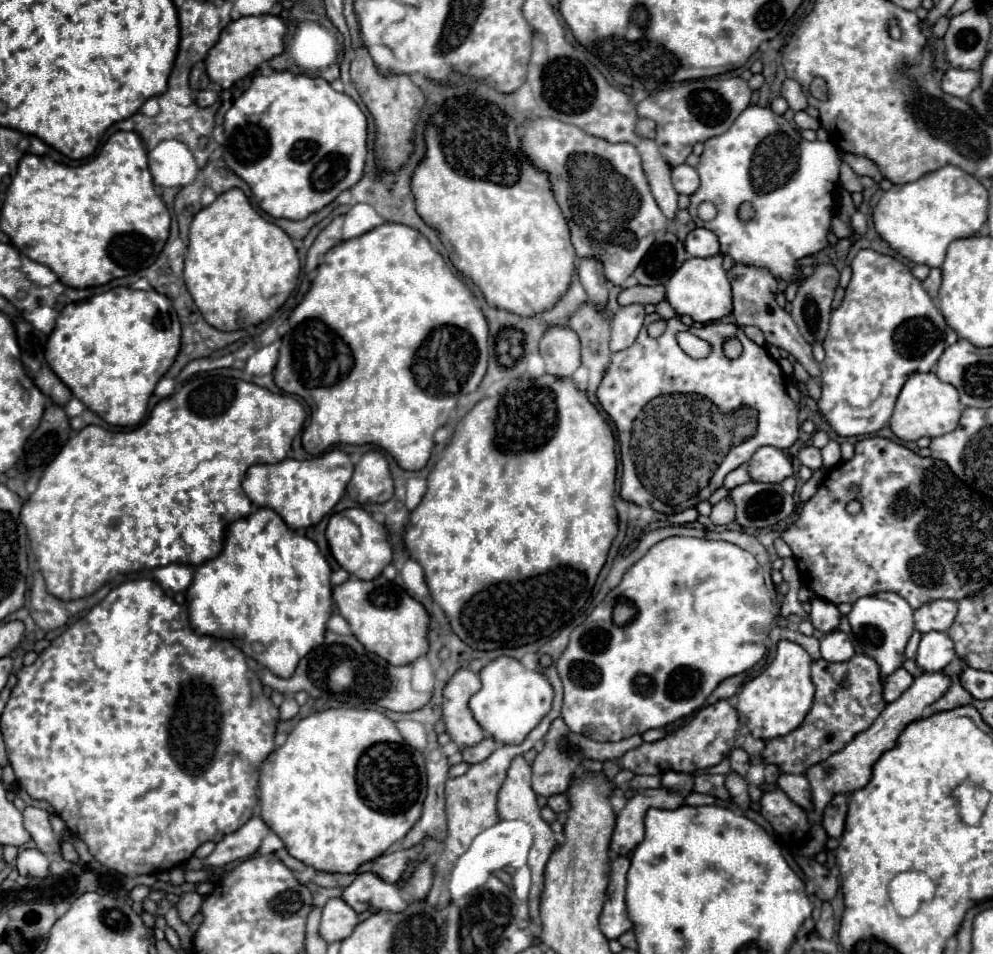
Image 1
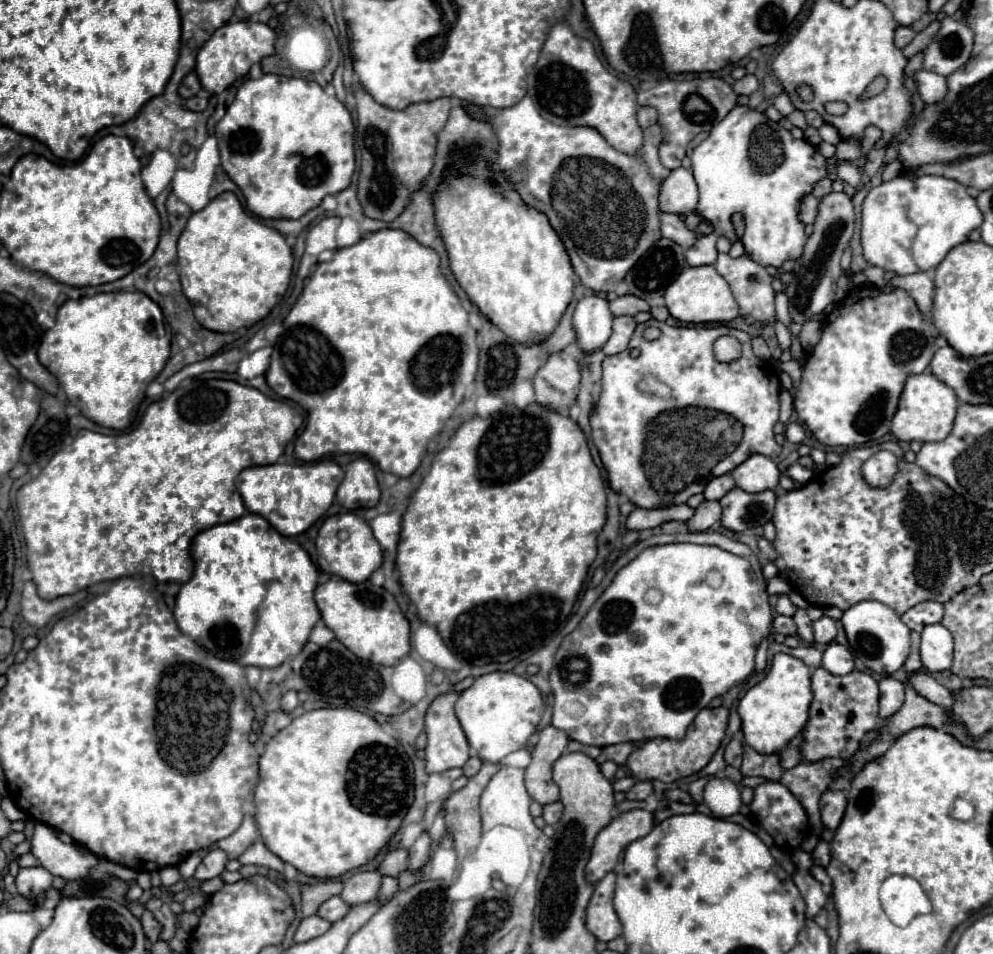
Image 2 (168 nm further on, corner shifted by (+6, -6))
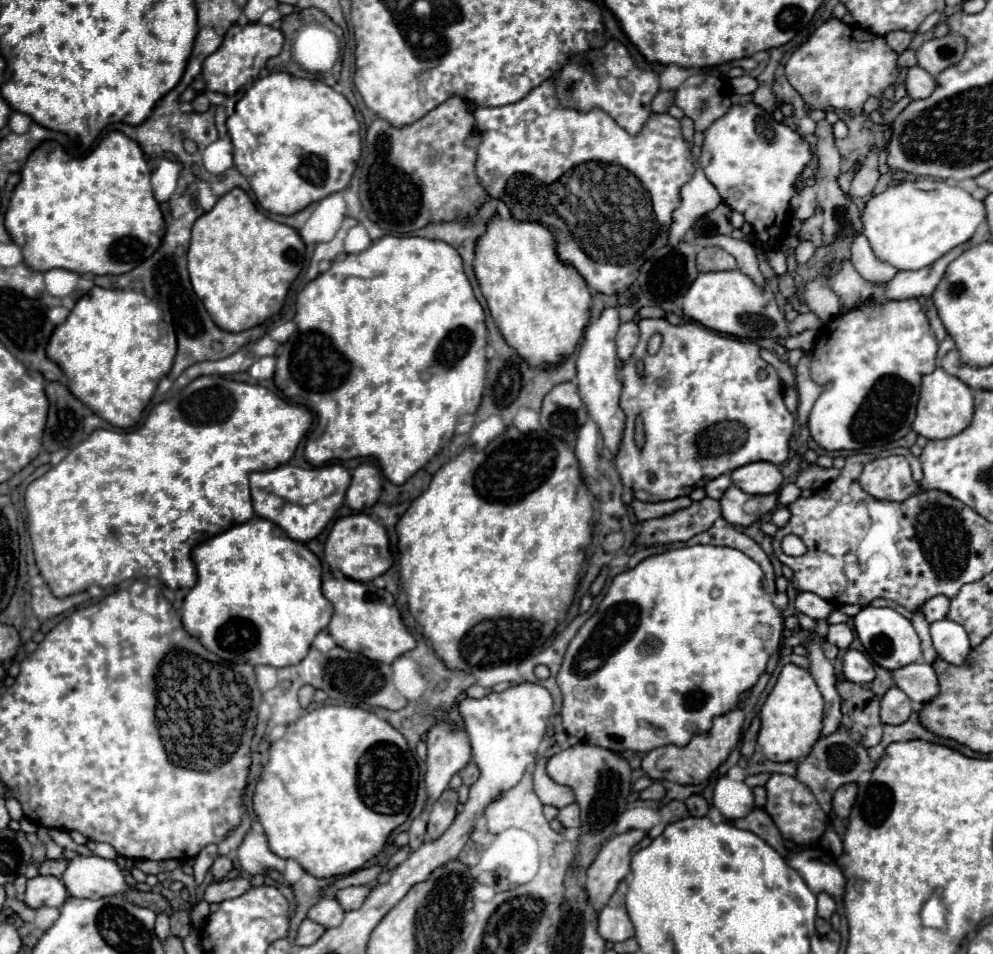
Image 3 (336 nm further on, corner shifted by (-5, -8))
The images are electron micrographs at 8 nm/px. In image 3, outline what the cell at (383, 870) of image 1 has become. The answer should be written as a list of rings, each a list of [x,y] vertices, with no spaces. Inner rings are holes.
[[[350,886],[350,888],[342,888],[342,890],[336,890],[334,898],[338,900],[338,904],[350,912],[350,910],[356,910],[360,908],[360,904],[364,902],[364,898],[368,896],[370,892],[370,886]]]

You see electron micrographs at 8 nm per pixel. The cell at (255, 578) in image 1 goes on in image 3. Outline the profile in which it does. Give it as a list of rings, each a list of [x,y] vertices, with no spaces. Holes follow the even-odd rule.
[[[252,518],[220,536],[212,536],[192,550],[198,582],[186,594],[182,606],[184,630],[196,636],[204,648],[216,652],[228,662],[292,666],[304,660],[314,636],[324,630],[332,618],[332,604],[322,594],[320,560],[304,546],[289,538],[284,531],[264,518]]]

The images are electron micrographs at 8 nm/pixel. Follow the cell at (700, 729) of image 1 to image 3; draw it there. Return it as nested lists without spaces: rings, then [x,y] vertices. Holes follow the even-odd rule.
[[[734,708],[728,714],[714,718],[714,726],[710,728],[710,732],[694,736],[686,746],[678,748],[670,744],[670,746],[662,746],[648,752],[642,758],[642,770],[652,780],[656,778],[656,780],[670,780],[676,784],[700,784],[728,758],[732,748],[738,744],[742,724],[744,724],[744,712],[740,708]]]

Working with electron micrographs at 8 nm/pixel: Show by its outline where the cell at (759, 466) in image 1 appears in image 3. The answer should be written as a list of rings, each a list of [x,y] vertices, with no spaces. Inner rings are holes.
[[[752,462],[730,472],[732,484],[746,494],[774,494],[784,478],[772,462]]]

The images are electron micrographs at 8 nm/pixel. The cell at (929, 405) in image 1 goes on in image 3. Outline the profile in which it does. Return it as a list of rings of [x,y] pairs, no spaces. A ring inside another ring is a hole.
[[[936,368],[932,374],[926,374],[922,378],[918,414],[916,414],[916,420],[912,424],[912,430],[916,430],[920,436],[924,436],[928,440],[950,438],[950,436],[960,434],[972,422],[972,414],[974,414],[972,388],[968,388],[956,376],[946,374],[942,368]]]

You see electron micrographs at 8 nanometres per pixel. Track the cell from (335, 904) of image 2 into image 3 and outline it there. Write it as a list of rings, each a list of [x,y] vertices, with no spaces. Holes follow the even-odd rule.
[[[332,896],[320,898],[310,910],[308,910],[308,918],[312,922],[322,924],[324,928],[334,928],[344,920],[344,910],[340,908],[338,900]]]

